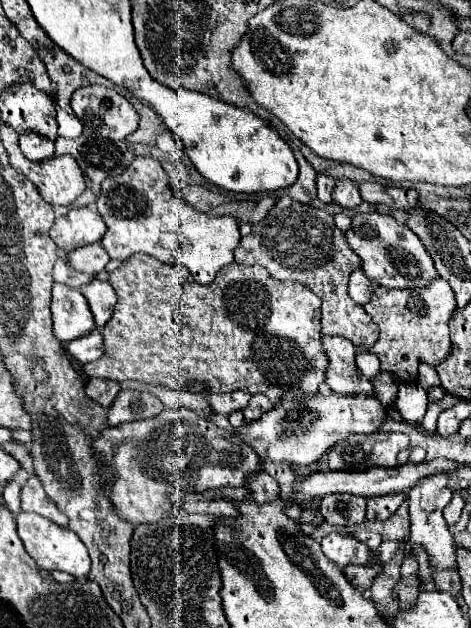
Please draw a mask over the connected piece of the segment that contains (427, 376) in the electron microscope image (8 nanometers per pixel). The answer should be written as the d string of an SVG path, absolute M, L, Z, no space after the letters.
M420 362L420 366L418 366L418 380L420 380L420 386L422 388L432 388L432 386L438 386L440 384L438 374L436 374L436 368L428 366L426 362Z

